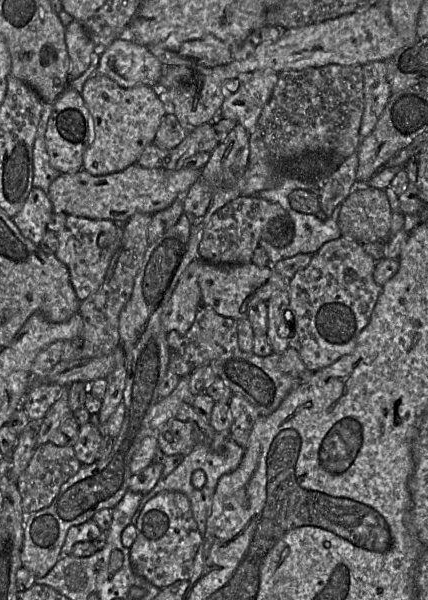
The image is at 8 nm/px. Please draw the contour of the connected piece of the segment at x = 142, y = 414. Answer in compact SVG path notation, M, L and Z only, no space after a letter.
M237 123L226 140L219 143L211 151L209 161L201 169L200 179L190 187L184 197L183 213L178 222L157 240L149 243L140 269L135 277L131 297L119 316L120 344L125 353L126 367L126 383L122 399L125 406L125 415L120 432L114 438L113 448L106 458L99 459L90 465L82 465L80 470L62 485L58 495L49 507L26 515L21 562L22 567L30 571L35 577L41 578L46 576L59 558L61 558L61 549L64 545L67 532L71 527L87 522L95 513L102 509L113 509L129 490L129 480L133 475L130 470L130 463L142 440L149 434L153 434L153 431L150 429L151 412L160 400L158 396L160 382L162 382L169 365L170 355L167 332L162 327L161 314L181 274L193 260L199 257L199 243L212 215L230 201L241 196L241 193L235 186L235 180L237 175L242 173L248 166L249 155L249 134L241 124Z

